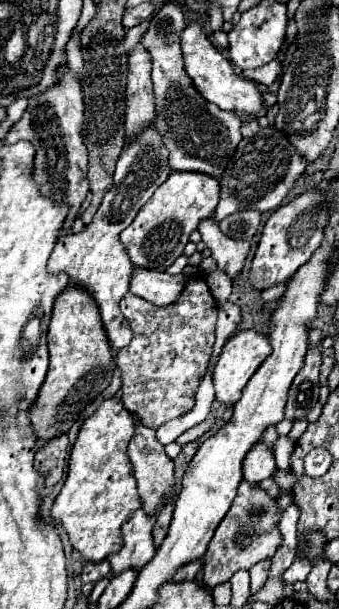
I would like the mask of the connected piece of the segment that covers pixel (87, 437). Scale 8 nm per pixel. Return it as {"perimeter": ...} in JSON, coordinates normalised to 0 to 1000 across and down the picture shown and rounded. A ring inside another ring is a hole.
{"perimeter":[[[357,654],[310,657],[239,700],[209,739],[198,788],[156,828],[150,847],[204,877],[204,887],[245,916],[292,923],[363,897],[357,864],[416,834],[404,791],[375,749],[375,729],[398,713],[398,683],[386,683]]]}

